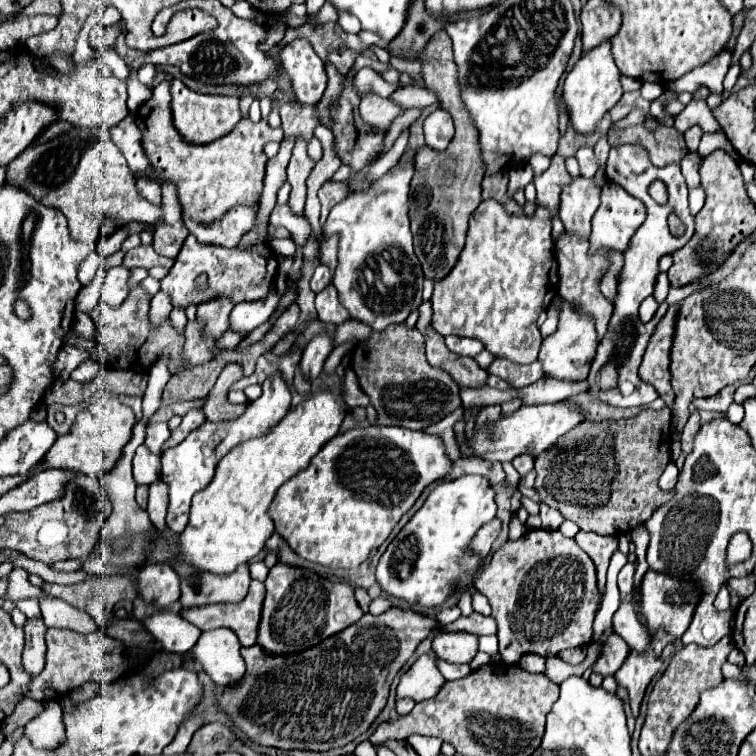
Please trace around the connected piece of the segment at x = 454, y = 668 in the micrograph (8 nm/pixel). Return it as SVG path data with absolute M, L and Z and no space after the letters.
M436 658L436 664L438 664L438 670L442 672L442 676L446 678L446 680L456 680L456 678L462 678L462 676L466 676L472 668L468 666L468 664L448 664L446 660L438 660Z

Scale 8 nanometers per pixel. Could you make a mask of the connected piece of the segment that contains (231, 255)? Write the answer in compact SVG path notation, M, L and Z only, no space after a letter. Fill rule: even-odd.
M192 234L186 238L180 254L174 260L174 266L170 272L160 280L160 290L166 292L172 300L174 308L188 308L190 304L200 304L216 296L226 296L234 304L238 302L252 302L268 296L270 286L276 276L276 254L272 248L264 242L254 244L252 248L240 250L240 248L222 248L222 246L206 246L200 244ZM200 274L208 274L210 278L210 290L198 292L194 288L194 278Z

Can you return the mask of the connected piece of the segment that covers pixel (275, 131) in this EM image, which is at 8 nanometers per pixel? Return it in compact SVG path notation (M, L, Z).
M162 80L154 90L152 90L152 98L146 100L138 110L136 110L136 126L142 130L142 148L146 158L150 160L152 172L156 174L158 180L162 182L172 182L178 190L178 200L182 206L182 212L188 214L192 220L196 222L204 222L210 224L212 220L220 220L220 216L224 216L224 212L228 212L228 208L238 206L238 204L258 204L258 198L262 194L262 186L264 186L264 168L266 168L266 154L264 154L264 146L268 142L282 142L282 128L270 128L266 120L260 120L258 124L254 124L248 118L242 118L236 128L222 136L216 142L210 144L186 144L176 128L172 126L170 120L170 82Z

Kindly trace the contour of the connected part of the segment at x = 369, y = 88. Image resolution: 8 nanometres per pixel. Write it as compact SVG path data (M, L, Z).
M364 67L362 70L358 70L356 78L352 78L352 86L358 90L358 96L372 92L372 94L388 98L400 84L390 84L376 70Z

